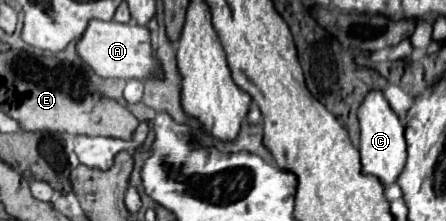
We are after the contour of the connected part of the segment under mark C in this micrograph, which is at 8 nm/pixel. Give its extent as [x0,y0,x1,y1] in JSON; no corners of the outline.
[358,90,406,184]

